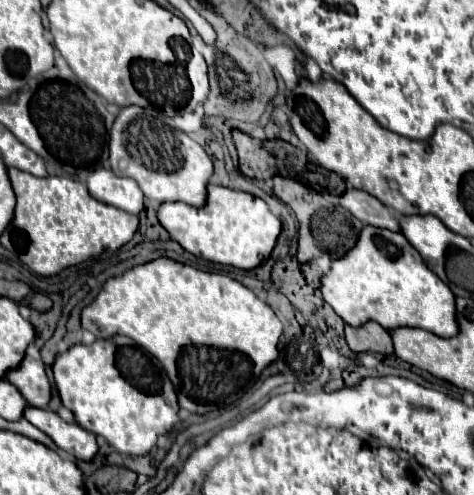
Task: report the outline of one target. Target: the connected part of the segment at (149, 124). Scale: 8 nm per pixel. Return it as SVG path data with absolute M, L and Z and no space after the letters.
M124 107L120 109L110 131L110 165L118 177L130 177L138 183L144 197L154 203L182 201L194 207L204 207L206 185L214 173L214 163L208 153L190 139L184 131L164 123L156 109Z

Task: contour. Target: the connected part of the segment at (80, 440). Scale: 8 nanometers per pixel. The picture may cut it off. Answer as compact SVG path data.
M26 407L24 417L34 427L38 427L40 431L44 431L62 451L72 453L80 461L92 461L94 455L98 453L96 437L92 433L88 433L86 429L82 429L76 423L62 421L60 415L56 415L54 411Z

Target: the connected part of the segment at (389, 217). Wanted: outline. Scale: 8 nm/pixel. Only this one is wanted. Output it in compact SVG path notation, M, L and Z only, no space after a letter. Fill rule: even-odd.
M348 189L340 197L340 205L344 209L348 209L354 217L362 219L362 223L366 223L366 225L384 227L390 231L400 231L400 223L396 221L394 213L384 203L380 203L374 195L366 193L366 191Z

